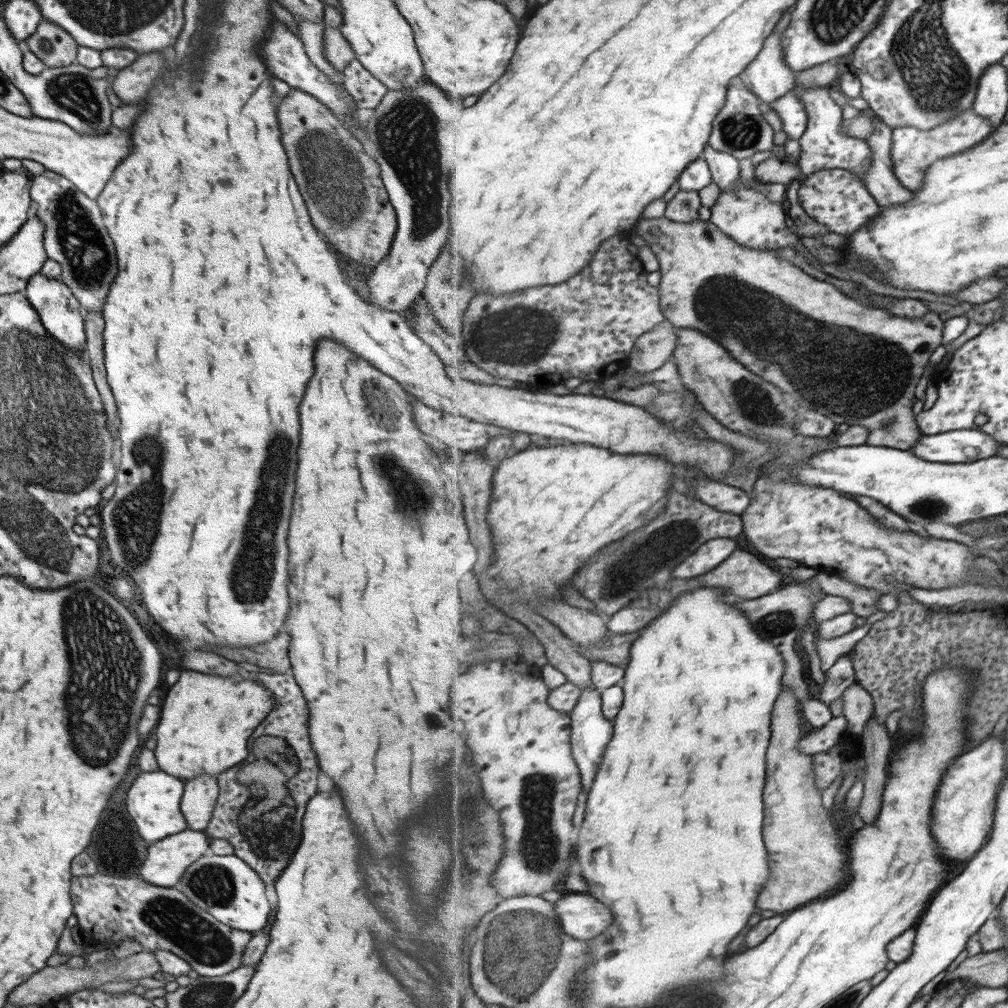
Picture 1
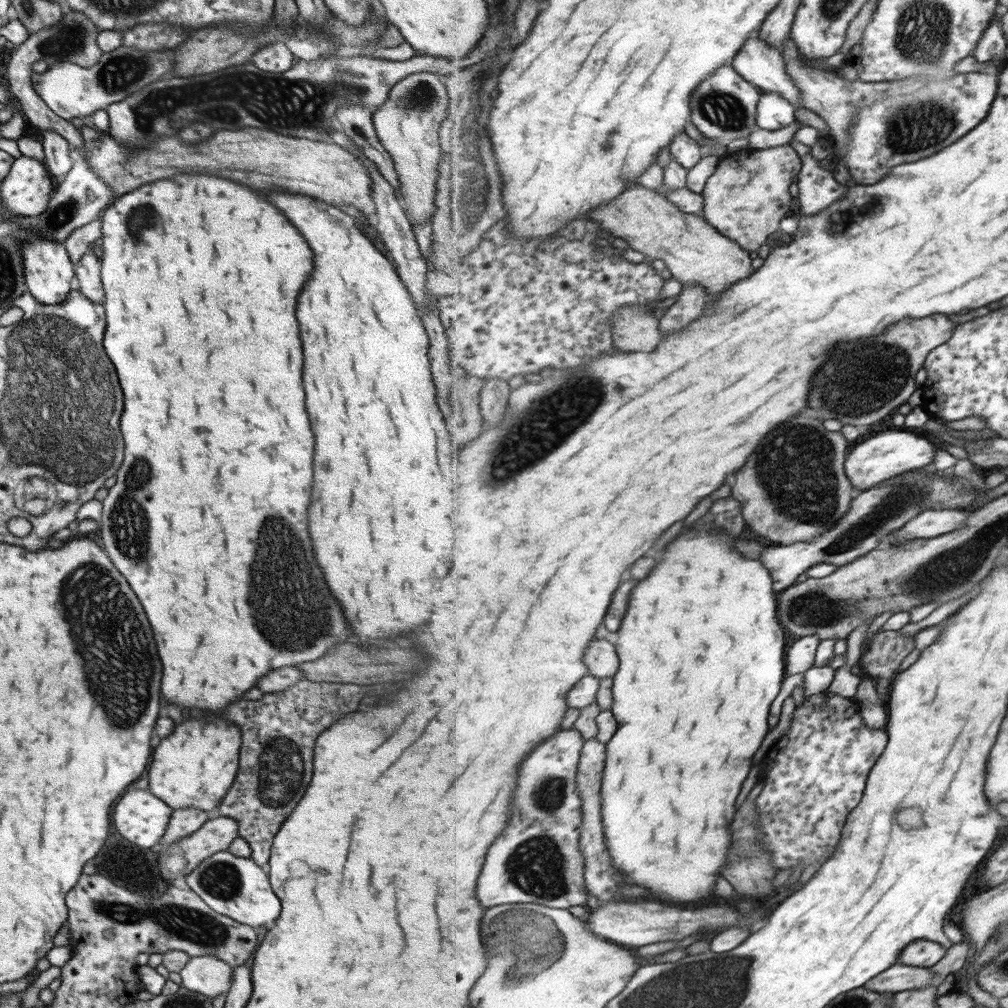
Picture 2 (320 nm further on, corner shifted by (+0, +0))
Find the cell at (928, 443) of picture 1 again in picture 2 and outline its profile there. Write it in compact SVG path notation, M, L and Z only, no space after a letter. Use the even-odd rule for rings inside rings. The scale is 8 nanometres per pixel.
M885 429L851 447L847 455L847 476L855 490L873 489L890 478L931 465L936 450L937 446L919 433Z

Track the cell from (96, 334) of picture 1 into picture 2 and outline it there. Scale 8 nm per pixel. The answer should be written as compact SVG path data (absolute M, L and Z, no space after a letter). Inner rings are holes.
M87 251L81 258L77 259L77 264L73 266L74 287L87 300L95 304L104 301L104 292L100 280L100 259L98 253Z

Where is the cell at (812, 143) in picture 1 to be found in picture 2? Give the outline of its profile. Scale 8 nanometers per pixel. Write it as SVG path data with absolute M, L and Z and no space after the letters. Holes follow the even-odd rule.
M755 31L745 46L734 56L731 66L738 70L749 82L758 86L765 93L779 93L801 110L799 87L787 72L787 63L782 50L771 46Z

